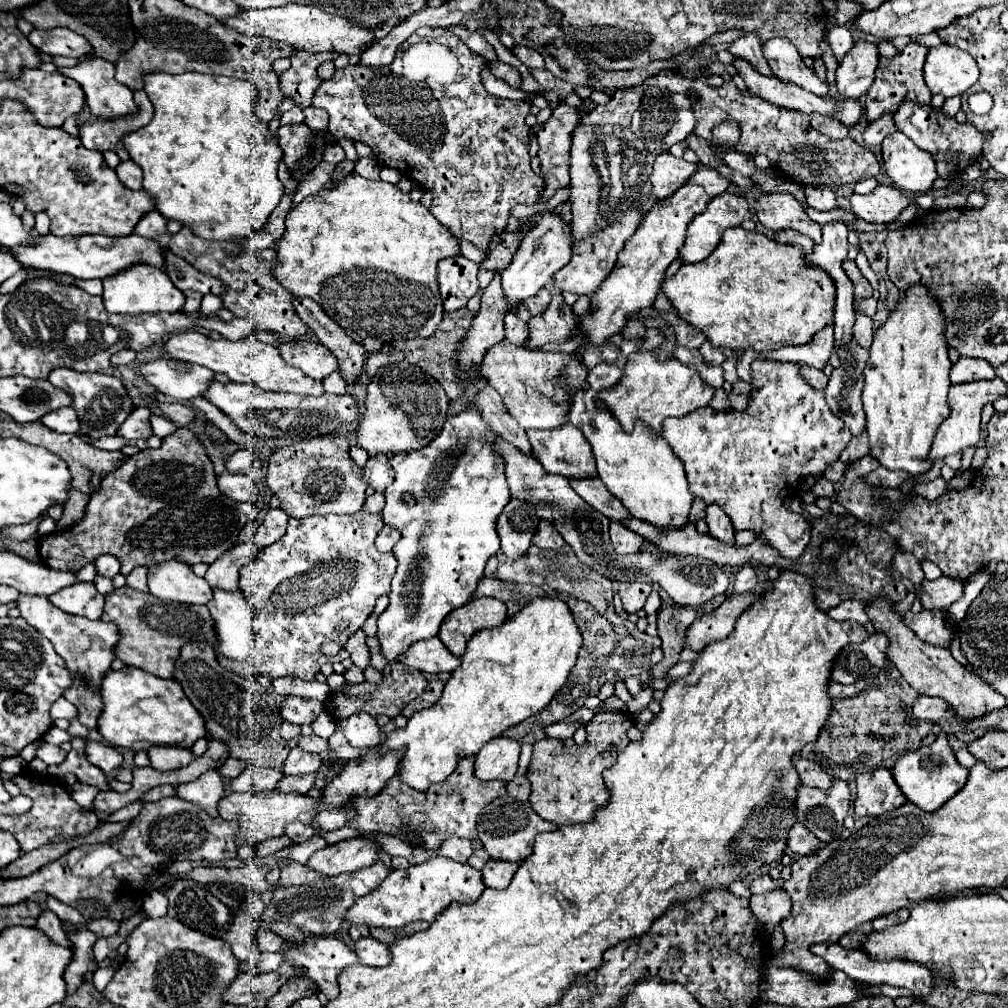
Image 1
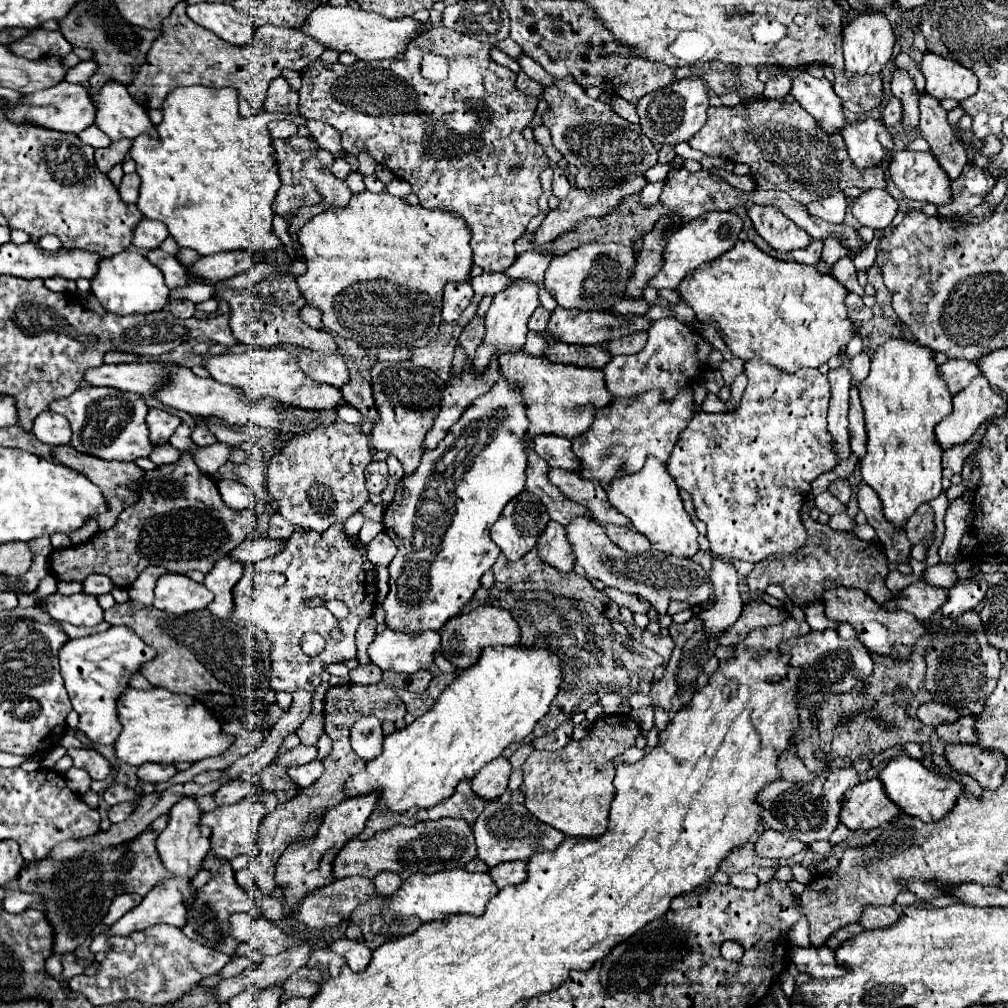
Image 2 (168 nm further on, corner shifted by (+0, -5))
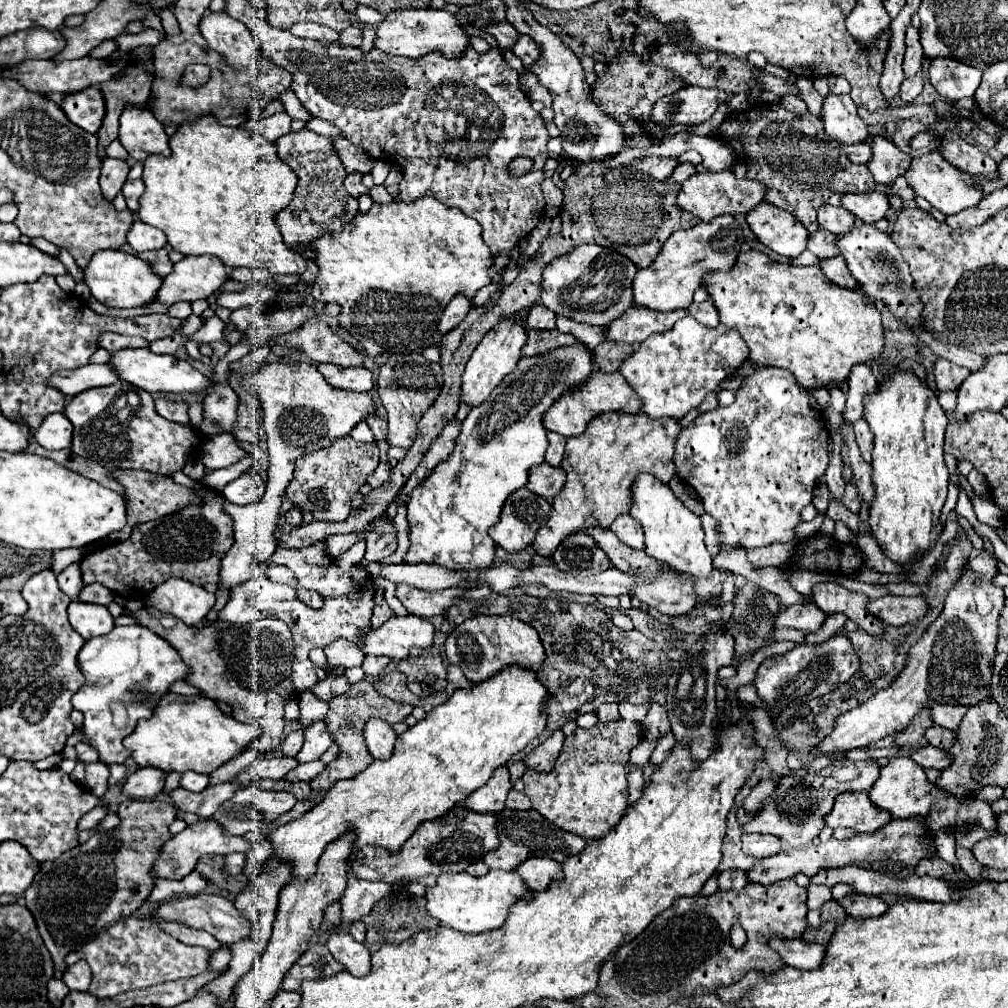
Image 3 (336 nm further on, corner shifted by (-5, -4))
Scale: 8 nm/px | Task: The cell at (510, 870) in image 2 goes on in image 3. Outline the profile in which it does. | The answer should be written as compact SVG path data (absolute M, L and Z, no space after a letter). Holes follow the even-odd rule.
M531 857L521 867L517 867L517 873L533 891L545 891L551 881L563 879L561 865L549 857Z

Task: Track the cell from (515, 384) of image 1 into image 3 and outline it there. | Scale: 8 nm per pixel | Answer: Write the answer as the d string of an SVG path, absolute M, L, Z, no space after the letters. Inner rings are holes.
M593 371L587 385L583 385L579 391L565 393L555 401L555 405L543 415L543 425L547 431L555 431L563 437L577 437L585 431L587 423L593 417L607 413L607 411L619 411L619 413L633 413L635 415L643 409L641 409L641 399L631 389L631 385L625 381L625 377L621 377L621 373Z

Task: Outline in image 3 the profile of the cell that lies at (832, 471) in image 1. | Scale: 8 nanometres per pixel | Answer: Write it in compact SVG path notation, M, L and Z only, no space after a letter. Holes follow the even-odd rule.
M847 483L845 487L845 495L843 495L843 501L841 501L849 511L853 513L859 513L859 507L861 507L861 497L857 493L857 487L853 483Z

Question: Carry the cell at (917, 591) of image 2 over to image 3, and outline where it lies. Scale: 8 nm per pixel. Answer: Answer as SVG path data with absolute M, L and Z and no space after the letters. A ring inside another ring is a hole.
M885 595L867 601L867 611L881 619L883 625L905 625L921 619L927 611L927 603L921 597L893 597Z

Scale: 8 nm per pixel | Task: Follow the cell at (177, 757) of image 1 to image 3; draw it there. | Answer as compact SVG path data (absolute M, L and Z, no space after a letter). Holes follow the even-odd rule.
M143 767L127 777L121 787L121 793L131 799L153 799L165 787L165 771L155 767Z

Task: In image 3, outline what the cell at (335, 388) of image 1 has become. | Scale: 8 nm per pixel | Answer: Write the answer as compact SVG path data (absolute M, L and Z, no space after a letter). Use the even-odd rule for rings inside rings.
M365 421L359 423L359 425L351 431L351 437L357 439L359 443L371 443L371 441L373 441L373 433L371 433L371 429L369 429L369 425L367 425Z

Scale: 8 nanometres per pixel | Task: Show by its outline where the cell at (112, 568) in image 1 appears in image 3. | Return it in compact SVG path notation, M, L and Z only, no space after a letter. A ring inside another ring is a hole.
M85 585L77 597L79 601L85 603L99 603L99 605L109 605L113 601L113 593L109 589L105 589L103 585Z

